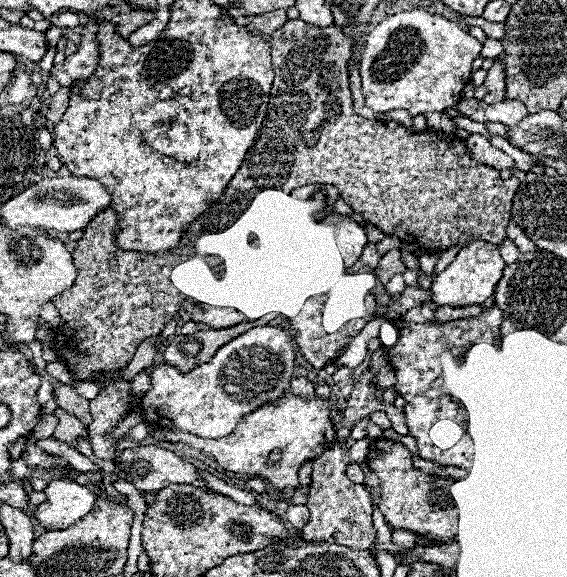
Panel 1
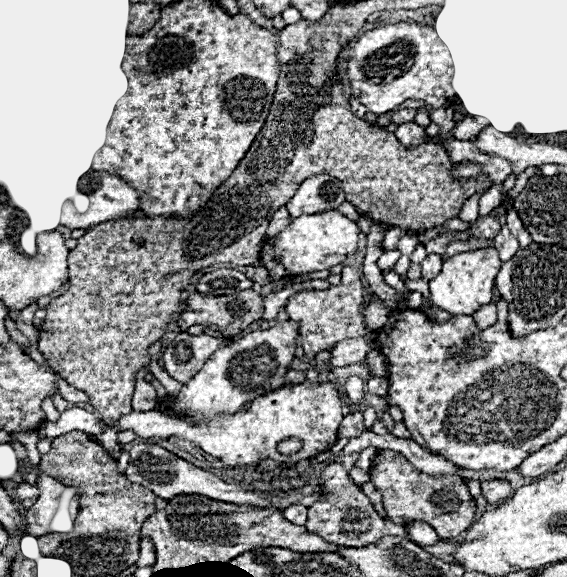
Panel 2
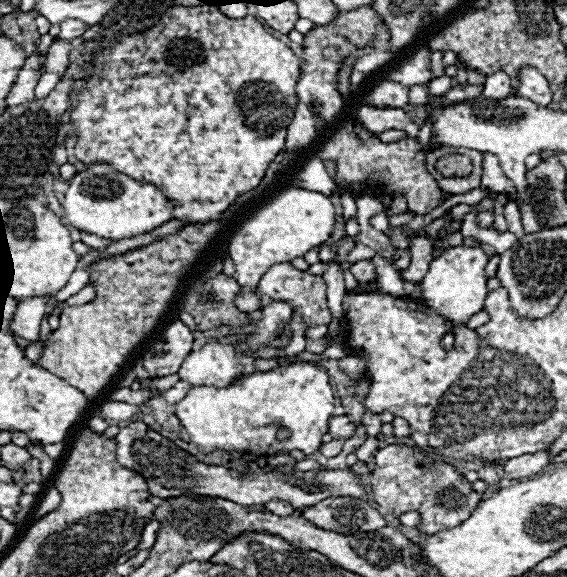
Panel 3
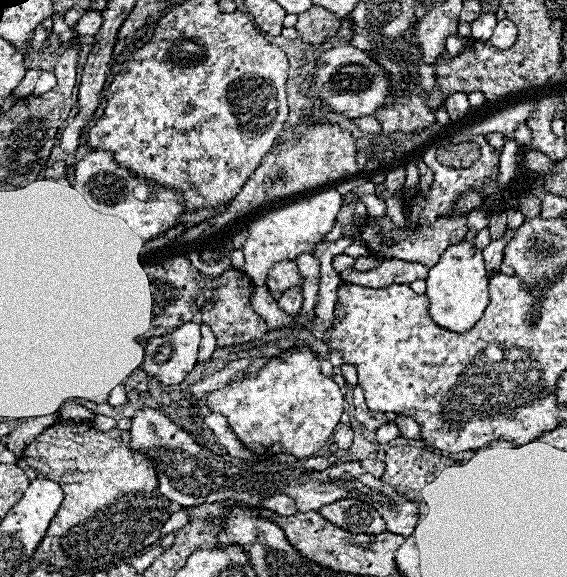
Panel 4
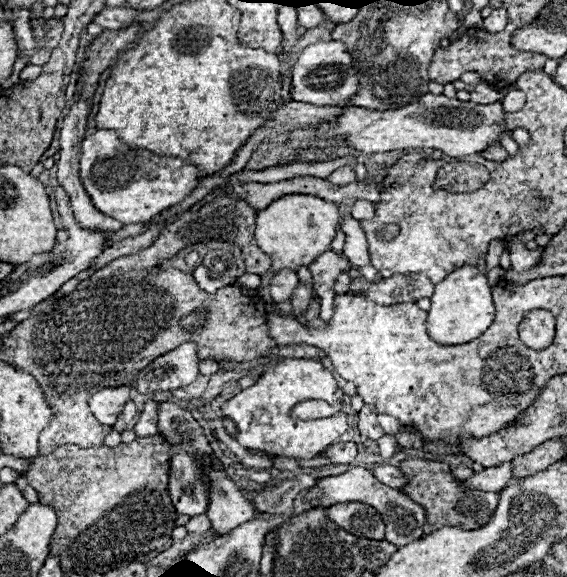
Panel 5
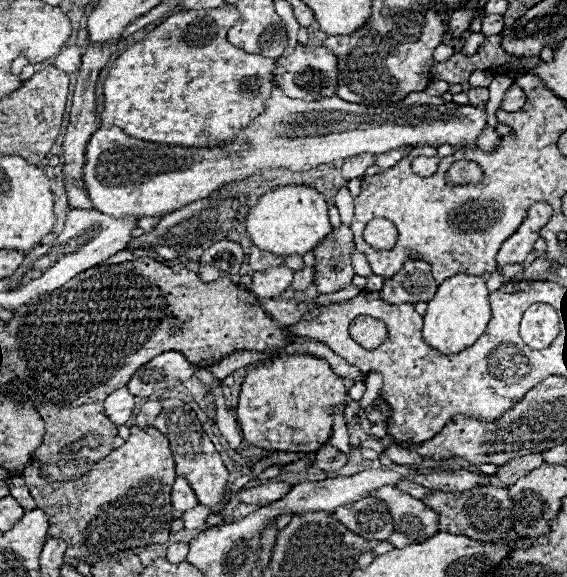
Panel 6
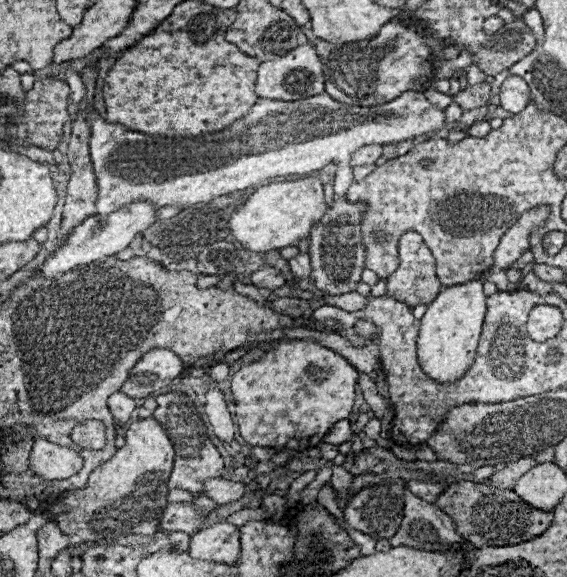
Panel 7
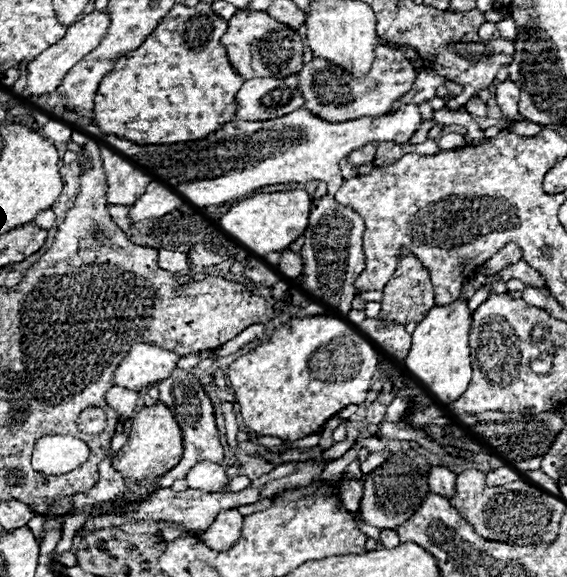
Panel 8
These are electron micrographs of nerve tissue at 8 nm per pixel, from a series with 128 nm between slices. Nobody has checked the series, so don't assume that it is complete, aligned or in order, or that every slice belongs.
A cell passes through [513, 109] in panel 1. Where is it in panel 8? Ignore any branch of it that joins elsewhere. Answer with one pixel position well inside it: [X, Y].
[508, 94]

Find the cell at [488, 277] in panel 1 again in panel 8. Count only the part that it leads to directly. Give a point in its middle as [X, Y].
[438, 362]

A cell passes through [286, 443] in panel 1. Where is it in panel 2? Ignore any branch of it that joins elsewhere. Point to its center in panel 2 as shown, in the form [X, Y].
[312, 413]

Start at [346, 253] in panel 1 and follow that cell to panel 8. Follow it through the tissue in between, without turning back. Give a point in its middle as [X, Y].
[269, 223]

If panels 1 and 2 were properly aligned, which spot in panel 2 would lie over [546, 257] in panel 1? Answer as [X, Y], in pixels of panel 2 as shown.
[546, 257]

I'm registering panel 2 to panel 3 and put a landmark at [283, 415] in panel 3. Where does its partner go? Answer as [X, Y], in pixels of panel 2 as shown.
[294, 424]

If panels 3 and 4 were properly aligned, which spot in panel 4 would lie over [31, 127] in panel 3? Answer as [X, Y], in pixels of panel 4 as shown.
[28, 131]

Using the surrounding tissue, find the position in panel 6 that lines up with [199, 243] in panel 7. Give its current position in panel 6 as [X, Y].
[199, 243]

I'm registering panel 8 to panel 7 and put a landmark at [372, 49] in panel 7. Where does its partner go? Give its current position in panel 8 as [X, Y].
[365, 59]

